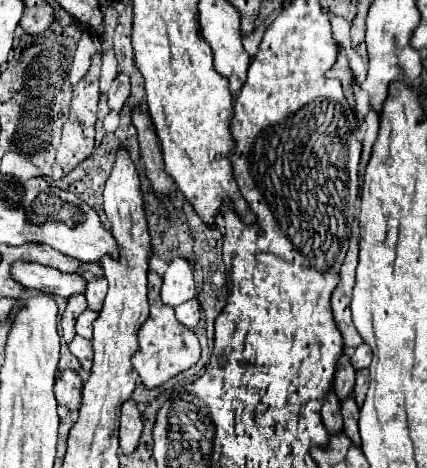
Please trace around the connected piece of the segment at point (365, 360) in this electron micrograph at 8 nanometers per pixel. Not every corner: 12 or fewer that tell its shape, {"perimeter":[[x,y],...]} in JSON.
{"perimeter":[[366,343],[352,353],[352,367],[364,369],[372,361]]}

